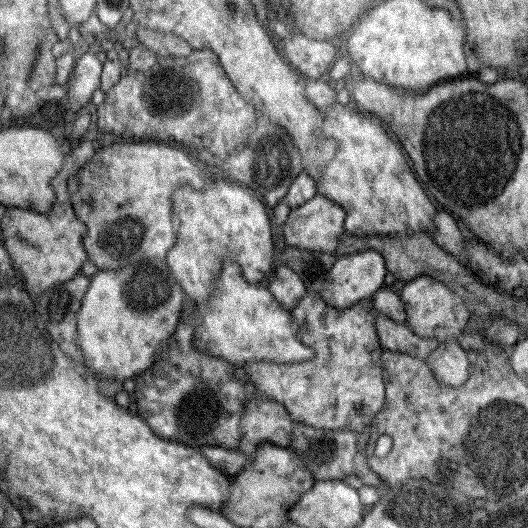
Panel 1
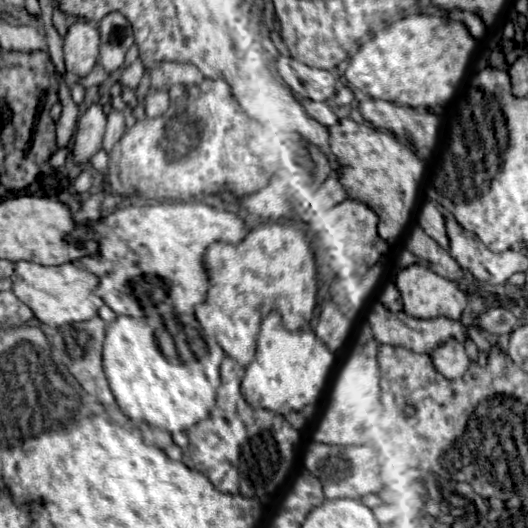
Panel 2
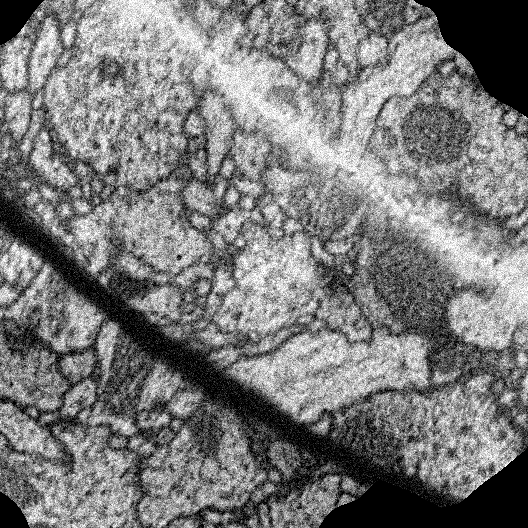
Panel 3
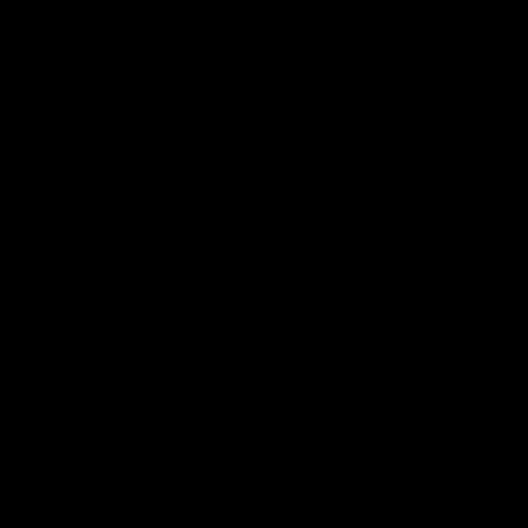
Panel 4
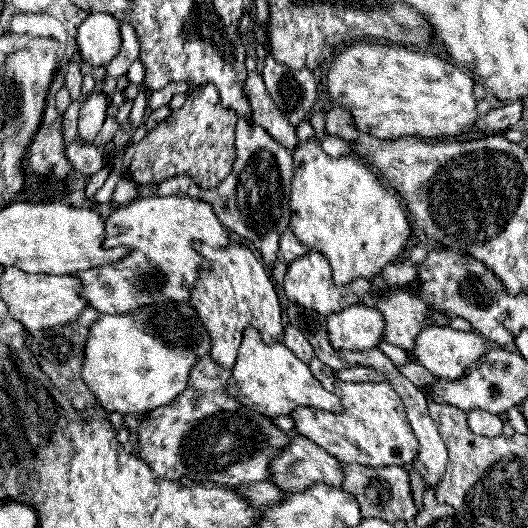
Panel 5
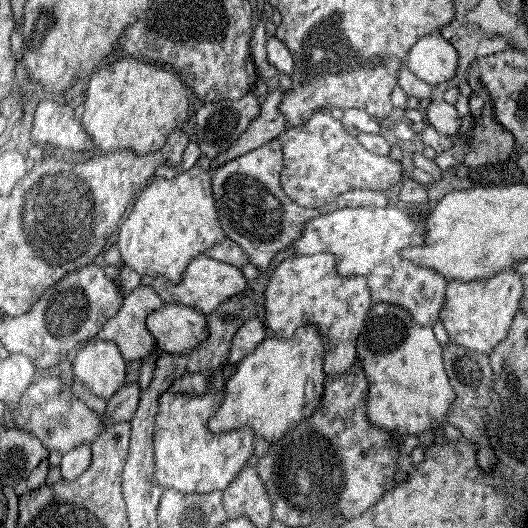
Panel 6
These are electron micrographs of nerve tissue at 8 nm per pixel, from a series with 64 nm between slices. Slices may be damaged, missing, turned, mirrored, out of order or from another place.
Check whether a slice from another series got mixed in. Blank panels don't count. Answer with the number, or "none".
3

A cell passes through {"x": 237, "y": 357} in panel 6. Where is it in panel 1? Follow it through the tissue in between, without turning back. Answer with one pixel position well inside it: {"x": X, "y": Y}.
{"x": 289, "y": 289}

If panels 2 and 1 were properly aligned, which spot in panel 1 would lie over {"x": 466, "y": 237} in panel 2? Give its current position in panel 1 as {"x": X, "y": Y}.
{"x": 478, "y": 239}

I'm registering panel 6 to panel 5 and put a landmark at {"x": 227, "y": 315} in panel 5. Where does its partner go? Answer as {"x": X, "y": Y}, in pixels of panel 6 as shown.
{"x": 338, "y": 310}

